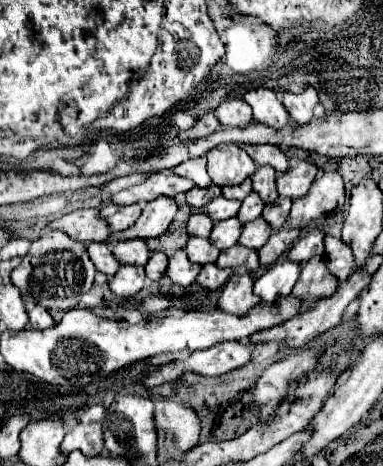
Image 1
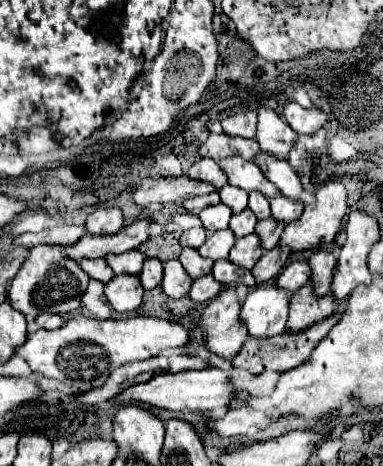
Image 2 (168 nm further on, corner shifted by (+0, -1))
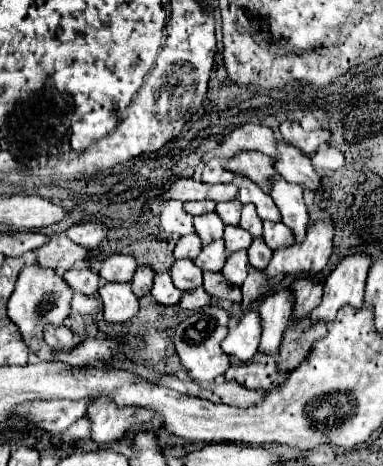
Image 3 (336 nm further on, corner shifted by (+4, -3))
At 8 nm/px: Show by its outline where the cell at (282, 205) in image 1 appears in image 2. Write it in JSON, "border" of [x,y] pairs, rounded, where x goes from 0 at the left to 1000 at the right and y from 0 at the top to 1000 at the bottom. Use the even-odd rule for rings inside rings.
{"border":[[[708,468],[676,472],[666,498],[671,498],[676,511],[681,511],[681,528],[697,532],[697,536],[718,532],[718,528],[728,524],[728,511],[734,511],[739,489],[744,489],[744,481],[718,481],[718,472],[708,472]]]}

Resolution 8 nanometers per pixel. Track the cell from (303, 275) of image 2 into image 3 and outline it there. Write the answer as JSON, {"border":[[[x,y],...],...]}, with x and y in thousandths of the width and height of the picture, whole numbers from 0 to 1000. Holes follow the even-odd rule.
{"border":[[[723,622],[718,631],[697,635],[676,657],[681,678],[681,738],[676,755],[718,764],[728,755],[739,712],[749,708],[755,682],[760,682],[760,627],[755,622]]]}

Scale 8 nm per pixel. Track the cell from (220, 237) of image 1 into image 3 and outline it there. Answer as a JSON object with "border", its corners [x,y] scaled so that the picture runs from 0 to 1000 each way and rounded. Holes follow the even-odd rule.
{"border":[[[561,515],[551,524],[540,524],[525,545],[514,549],[509,567],[535,584],[577,584],[577,575],[587,571],[587,558],[593,558],[593,541],[587,541],[587,528],[582,528],[582,515]]]}

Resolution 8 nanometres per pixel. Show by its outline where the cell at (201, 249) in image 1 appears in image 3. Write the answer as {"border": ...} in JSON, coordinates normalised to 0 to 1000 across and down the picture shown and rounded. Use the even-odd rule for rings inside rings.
{"border":[[[457,558],[457,567],[446,571],[446,597],[452,609],[473,622],[473,627],[493,627],[525,614],[530,605],[530,584],[499,562],[499,558]]]}

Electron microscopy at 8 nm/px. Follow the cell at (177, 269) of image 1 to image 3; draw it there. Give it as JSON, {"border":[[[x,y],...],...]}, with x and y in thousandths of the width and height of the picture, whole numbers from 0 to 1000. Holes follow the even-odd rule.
{"border":[[[441,584],[431,588],[405,588],[405,605],[399,605],[399,622],[394,622],[399,639],[426,652],[426,657],[452,657],[473,644],[473,627],[457,622]]]}

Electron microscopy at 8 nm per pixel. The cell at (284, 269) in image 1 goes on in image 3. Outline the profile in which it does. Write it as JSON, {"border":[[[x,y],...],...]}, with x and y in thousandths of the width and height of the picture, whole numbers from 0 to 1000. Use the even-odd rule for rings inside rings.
{"border":[[[650,665],[598,708],[593,725],[577,734],[577,747],[598,768],[640,781],[666,764],[671,742],[676,742],[676,670]]]}

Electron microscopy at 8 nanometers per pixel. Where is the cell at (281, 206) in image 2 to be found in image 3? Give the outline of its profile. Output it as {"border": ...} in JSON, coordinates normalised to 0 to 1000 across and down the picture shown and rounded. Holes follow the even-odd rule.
{"border":[[[687,476],[687,515],[708,536],[723,536],[734,528],[760,528],[760,494],[739,485],[739,476]]]}

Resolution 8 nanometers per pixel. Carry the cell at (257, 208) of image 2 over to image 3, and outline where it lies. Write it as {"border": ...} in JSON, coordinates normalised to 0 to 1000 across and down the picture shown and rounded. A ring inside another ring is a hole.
{"border":[[[634,438],[634,455],[629,455],[629,489],[640,489],[661,511],[681,511],[687,502],[687,476],[681,468],[666,459],[666,442],[645,442]]]}

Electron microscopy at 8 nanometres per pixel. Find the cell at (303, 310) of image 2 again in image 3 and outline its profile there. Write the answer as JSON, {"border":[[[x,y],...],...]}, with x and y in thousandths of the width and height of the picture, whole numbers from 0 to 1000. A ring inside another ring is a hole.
{"border":[[[791,687],[781,695],[755,691],[749,717],[739,721],[739,742],[728,747],[723,773],[723,794],[728,798],[760,798],[770,794],[812,755],[812,742],[838,730],[854,717],[854,695],[828,691],[812,700],[812,691]]]}

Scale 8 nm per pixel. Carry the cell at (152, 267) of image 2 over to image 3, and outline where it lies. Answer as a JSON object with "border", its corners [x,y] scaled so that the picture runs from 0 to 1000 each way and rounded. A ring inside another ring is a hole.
{"border":[[[363,571],[363,575],[352,579],[352,592],[347,592],[347,601],[342,601],[342,618],[347,618],[347,631],[352,631],[358,639],[368,639],[368,635],[379,635],[379,631],[394,627],[399,592],[405,592],[405,584],[399,584],[389,571]]]}

